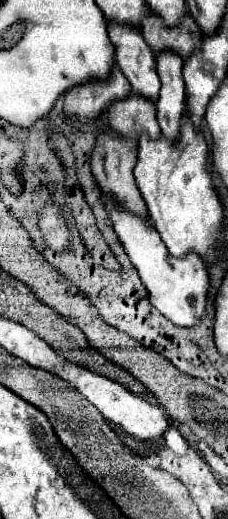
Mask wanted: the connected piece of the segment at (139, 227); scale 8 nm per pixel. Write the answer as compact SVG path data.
M101 194L99 200L111 218L111 226L121 246L125 248L125 254L137 268L141 282L149 292L151 304L177 326L197 324L205 314L205 300L207 300L207 288L209 288L209 276L203 266L203 260L199 260L199 256L181 256L181 258L171 256L159 232L151 224L151 218L141 218L129 212L109 194Z

